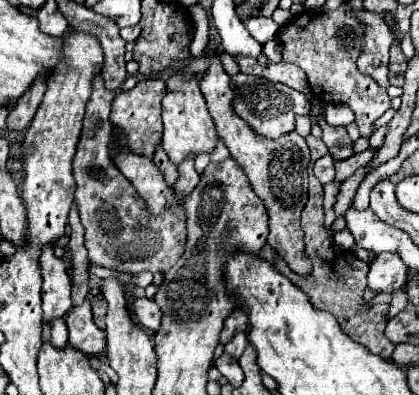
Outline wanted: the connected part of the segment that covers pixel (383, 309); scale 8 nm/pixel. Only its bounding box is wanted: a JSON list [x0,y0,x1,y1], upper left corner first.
[269,134,395,360]

